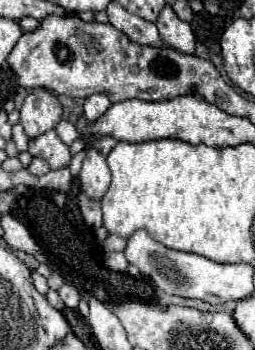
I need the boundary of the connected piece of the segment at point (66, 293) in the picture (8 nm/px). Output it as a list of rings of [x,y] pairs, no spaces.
[[[65,283],[65,285],[59,289],[59,297],[63,299],[63,303],[65,303],[69,309],[75,309],[77,303],[79,303],[79,293],[77,293],[77,289],[75,289],[73,285],[69,285],[69,283]]]

